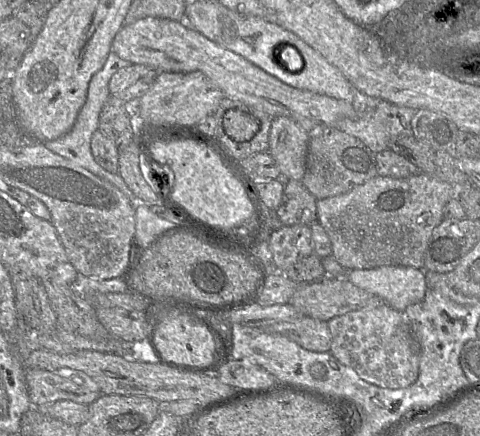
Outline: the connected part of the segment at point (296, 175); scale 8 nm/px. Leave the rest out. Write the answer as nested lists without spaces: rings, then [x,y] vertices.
[[[273,117],[268,153],[275,160],[283,180],[302,180],[309,139],[310,134],[291,118]]]

